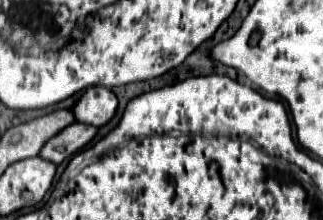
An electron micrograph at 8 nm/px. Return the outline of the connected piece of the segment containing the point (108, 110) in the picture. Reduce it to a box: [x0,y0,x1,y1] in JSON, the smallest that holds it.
[73,87,117,127]

